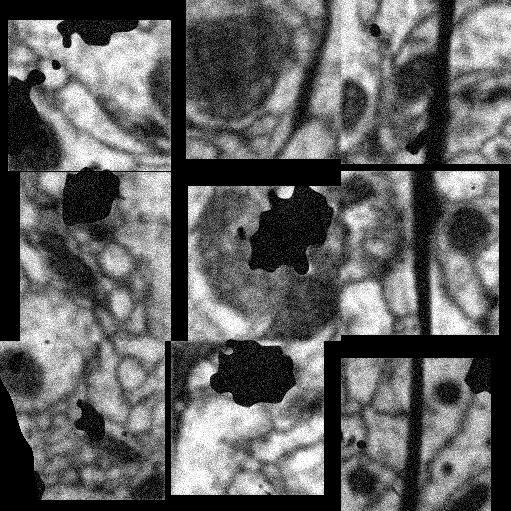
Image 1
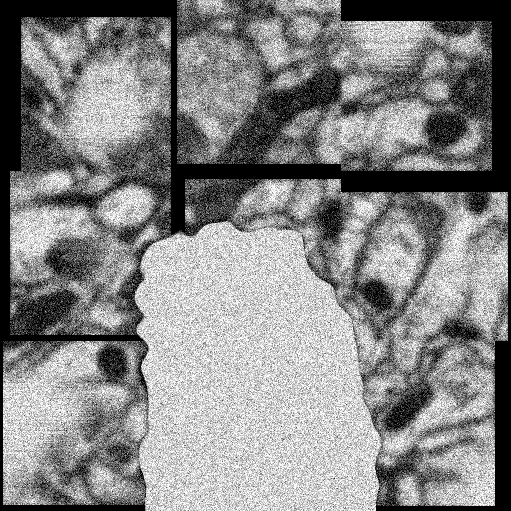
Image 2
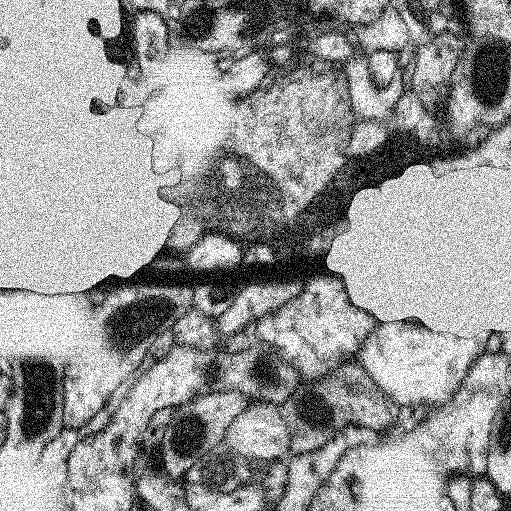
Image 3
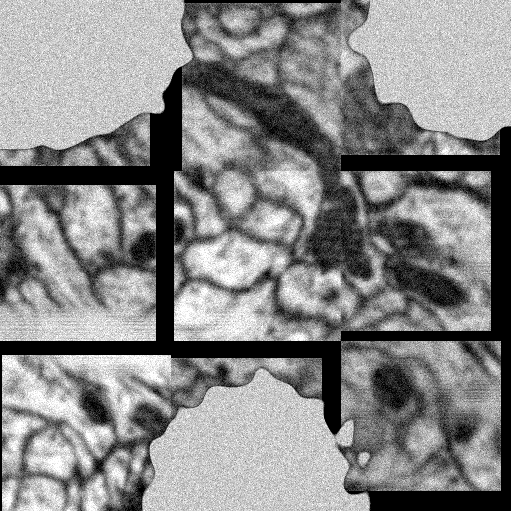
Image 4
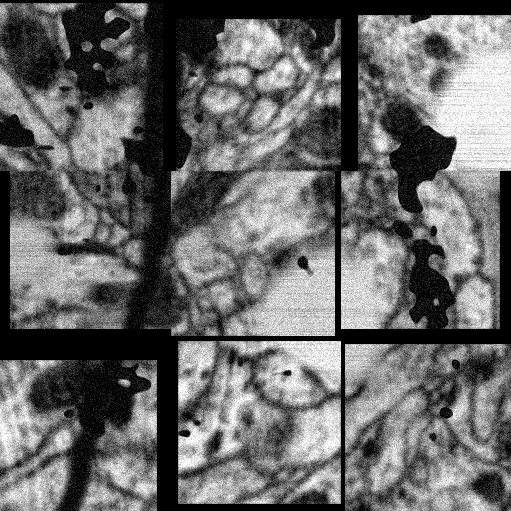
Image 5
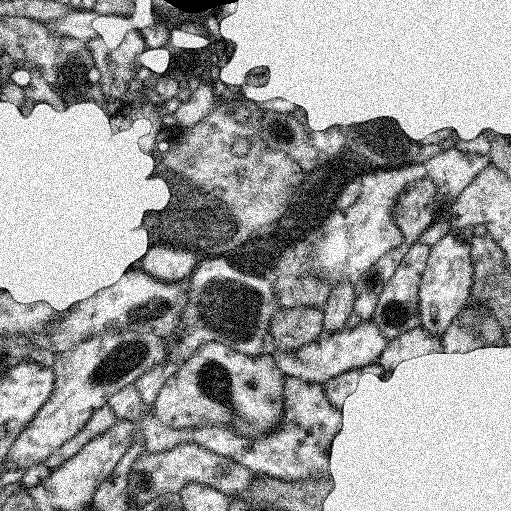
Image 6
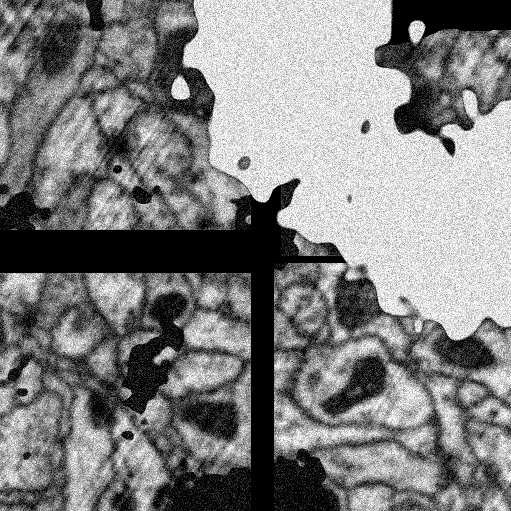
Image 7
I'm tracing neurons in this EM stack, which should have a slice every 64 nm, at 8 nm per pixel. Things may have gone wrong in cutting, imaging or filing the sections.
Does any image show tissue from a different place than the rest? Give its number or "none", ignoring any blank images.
none

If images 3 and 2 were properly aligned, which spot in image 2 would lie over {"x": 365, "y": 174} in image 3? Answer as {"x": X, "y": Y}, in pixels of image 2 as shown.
{"x": 286, "y": 107}

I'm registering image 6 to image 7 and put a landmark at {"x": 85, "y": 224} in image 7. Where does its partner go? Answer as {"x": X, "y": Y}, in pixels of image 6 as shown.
{"x": 474, "y": 267}

